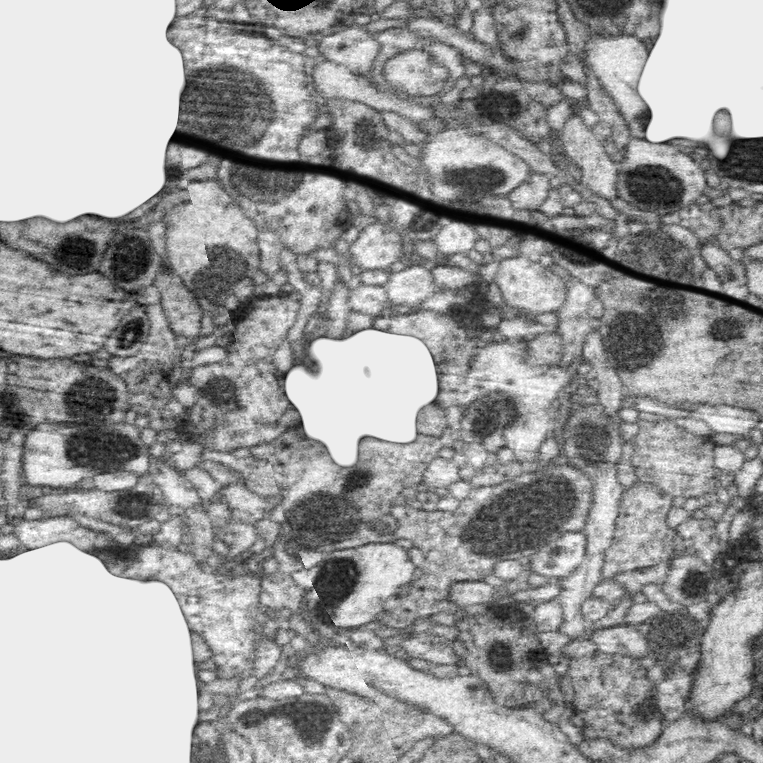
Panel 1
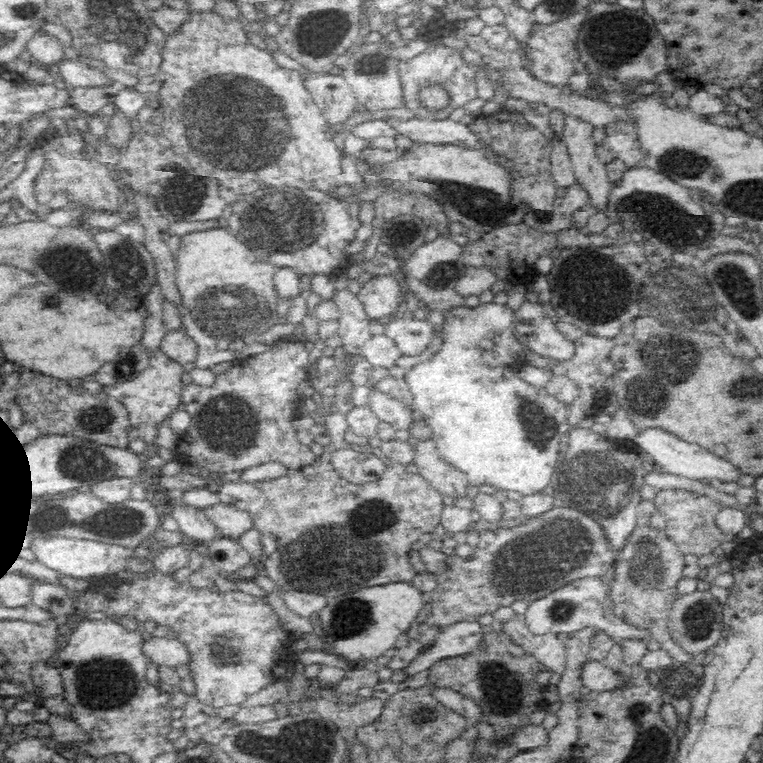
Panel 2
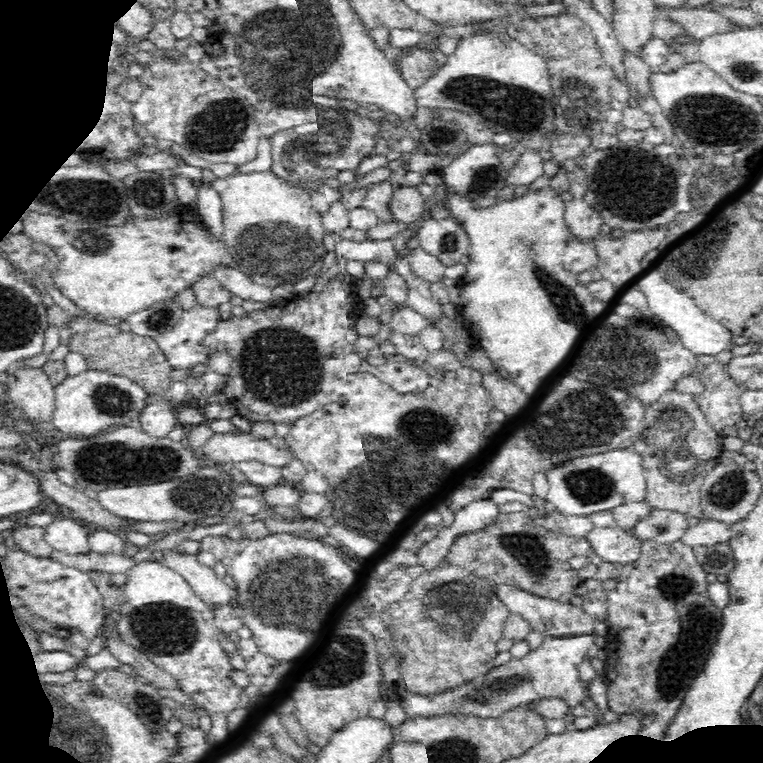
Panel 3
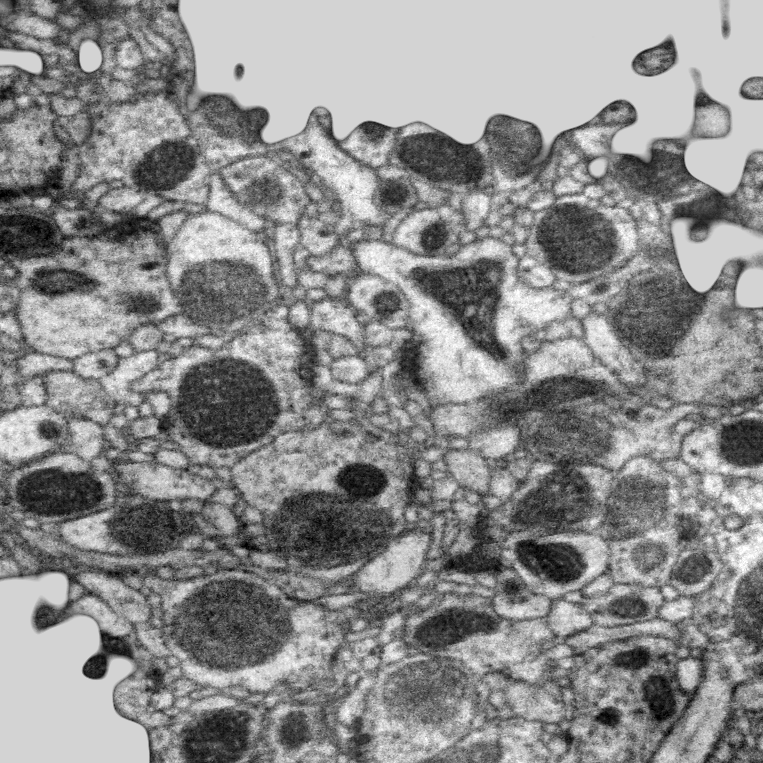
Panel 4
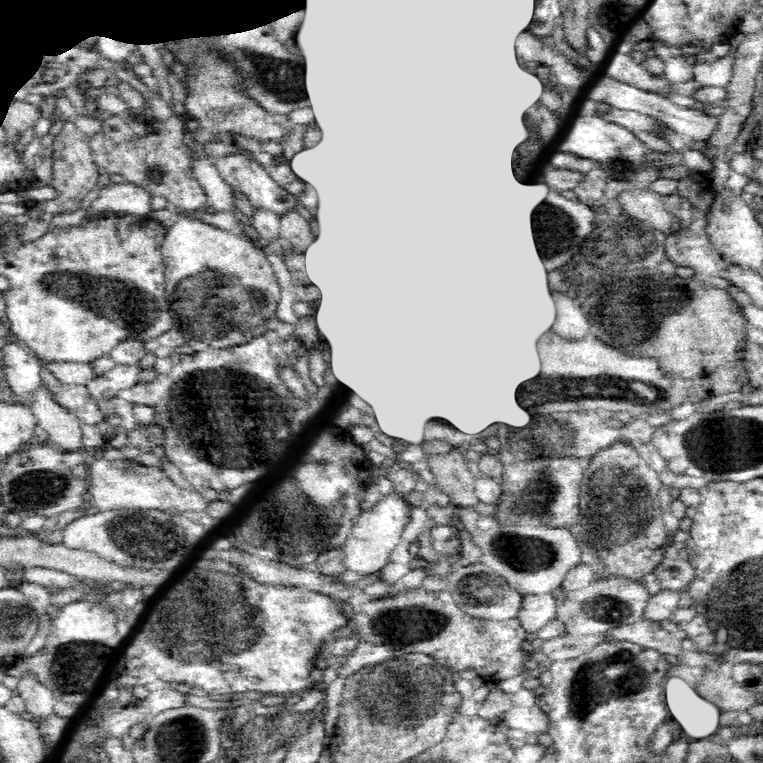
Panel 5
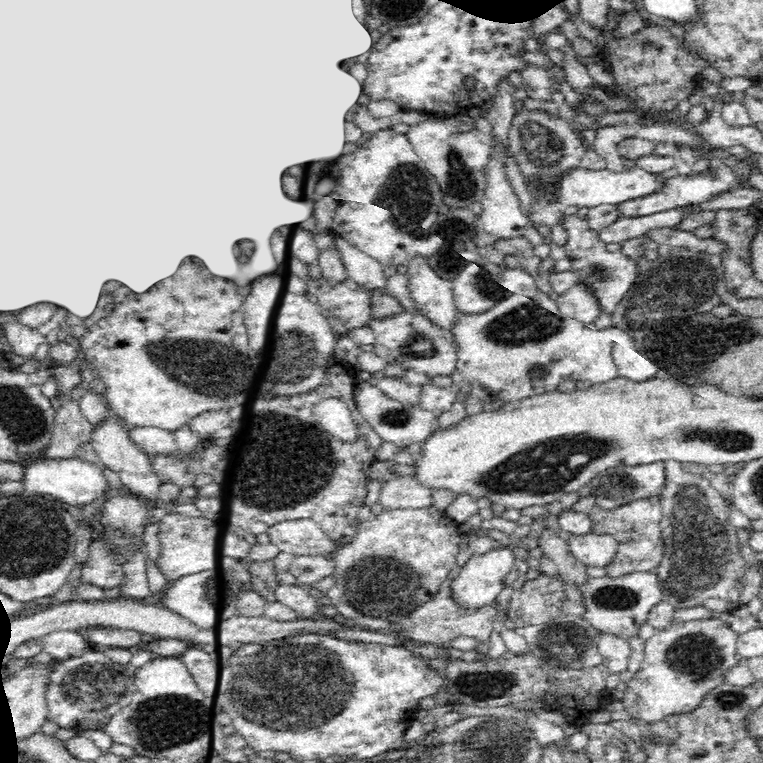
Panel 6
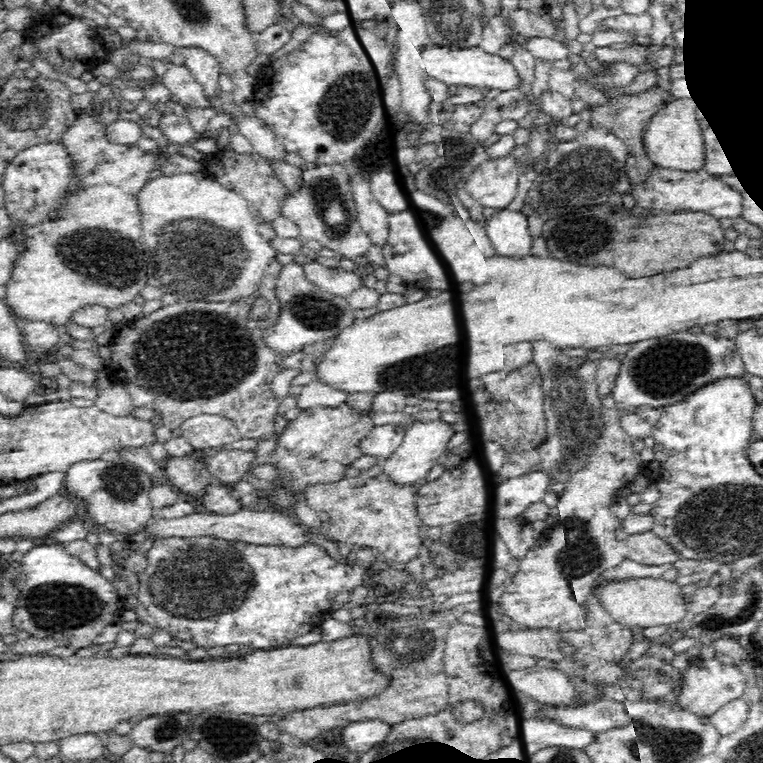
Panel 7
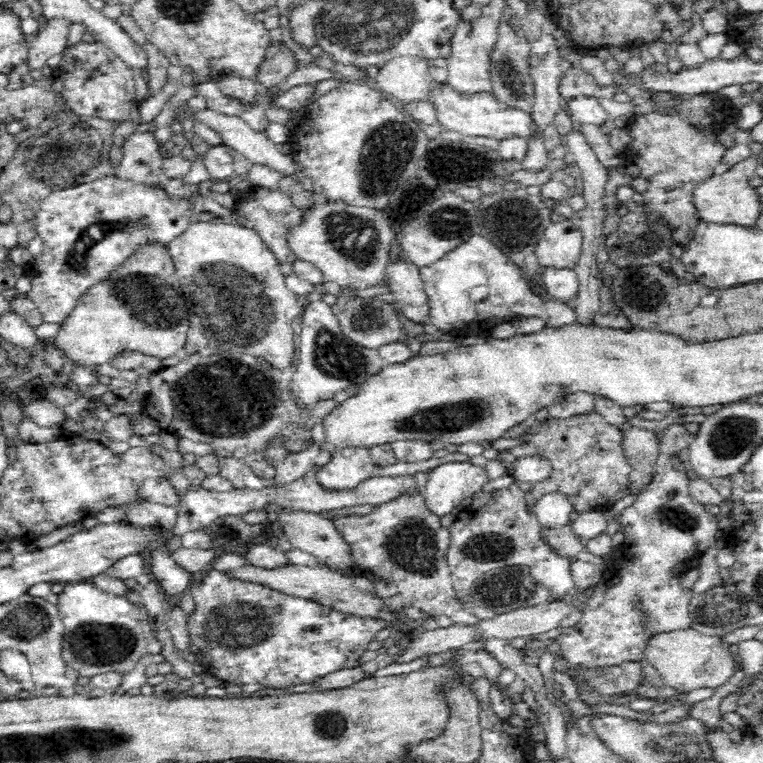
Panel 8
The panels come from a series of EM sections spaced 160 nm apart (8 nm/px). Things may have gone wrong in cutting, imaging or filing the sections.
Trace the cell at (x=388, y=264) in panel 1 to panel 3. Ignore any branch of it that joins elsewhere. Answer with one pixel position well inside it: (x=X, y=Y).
(x=409, y=205)

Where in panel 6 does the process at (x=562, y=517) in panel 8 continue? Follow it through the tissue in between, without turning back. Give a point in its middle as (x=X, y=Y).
(x=593, y=550)

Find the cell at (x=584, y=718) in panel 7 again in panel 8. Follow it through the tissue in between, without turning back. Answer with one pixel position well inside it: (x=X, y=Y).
(x=588, y=755)

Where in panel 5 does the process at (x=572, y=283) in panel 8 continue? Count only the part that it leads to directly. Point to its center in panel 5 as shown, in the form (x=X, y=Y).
(x=565, y=318)

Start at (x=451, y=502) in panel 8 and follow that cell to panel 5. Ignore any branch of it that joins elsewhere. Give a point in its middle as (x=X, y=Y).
(x=369, y=548)

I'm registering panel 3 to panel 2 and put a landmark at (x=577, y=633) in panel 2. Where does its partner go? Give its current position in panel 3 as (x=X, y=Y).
(x=606, y=513)

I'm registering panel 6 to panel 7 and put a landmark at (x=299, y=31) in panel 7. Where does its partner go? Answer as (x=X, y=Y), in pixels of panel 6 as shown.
(x=355, y=128)

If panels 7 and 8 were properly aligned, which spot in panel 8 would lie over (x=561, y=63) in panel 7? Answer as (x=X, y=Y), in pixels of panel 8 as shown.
(x=624, y=130)

